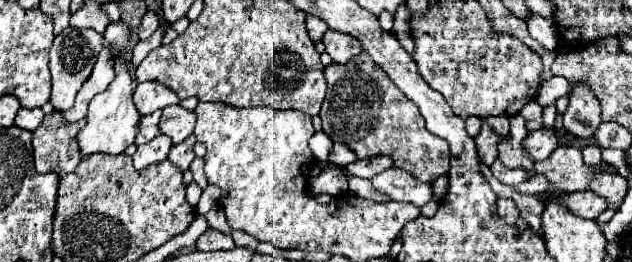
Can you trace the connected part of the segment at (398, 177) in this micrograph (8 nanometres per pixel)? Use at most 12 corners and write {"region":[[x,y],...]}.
{"region":[[388,168],[371,180],[388,200],[421,208],[433,198],[431,183]]}

